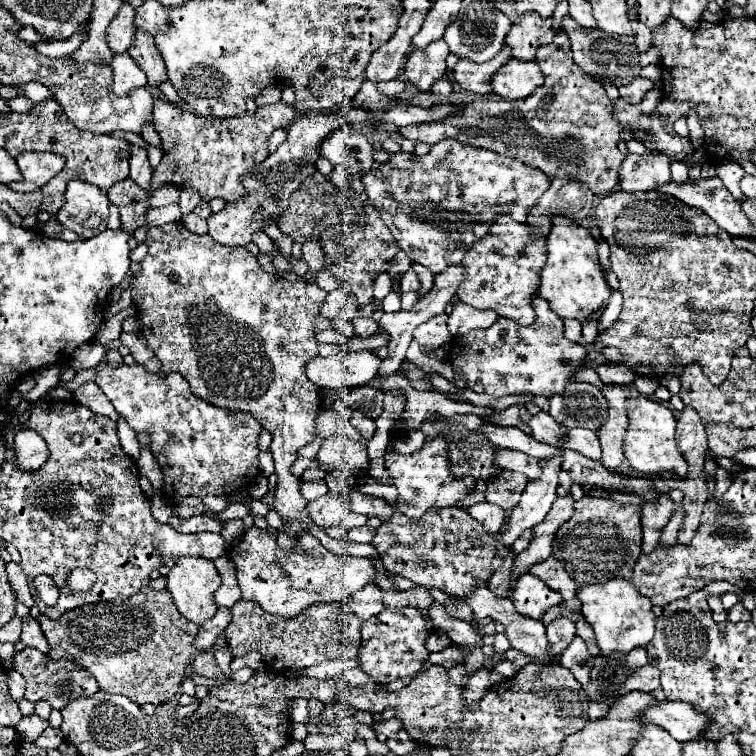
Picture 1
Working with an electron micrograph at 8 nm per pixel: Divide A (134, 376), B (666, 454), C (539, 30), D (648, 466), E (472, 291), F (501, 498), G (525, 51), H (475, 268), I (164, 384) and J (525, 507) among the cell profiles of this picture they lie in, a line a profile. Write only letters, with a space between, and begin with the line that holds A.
A I
B D
C G
E H
F
J

